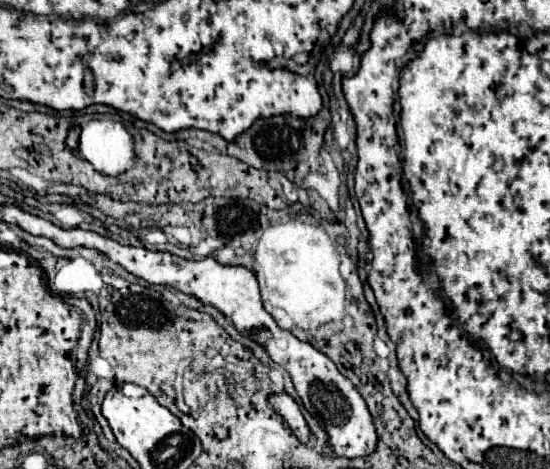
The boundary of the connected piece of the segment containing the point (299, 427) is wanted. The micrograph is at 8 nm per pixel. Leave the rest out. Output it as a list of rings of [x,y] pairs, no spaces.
[[[273,394],[273,396],[269,396],[269,402],[287,420],[287,424],[293,430],[293,434],[297,436],[297,440],[301,444],[309,444],[309,440],[313,438],[313,432],[309,430],[297,402],[289,394]]]

